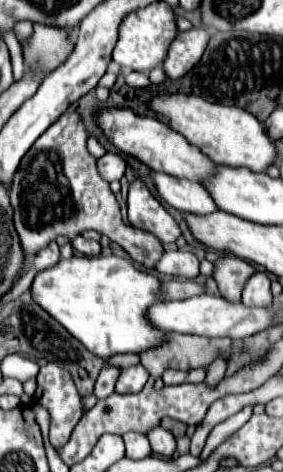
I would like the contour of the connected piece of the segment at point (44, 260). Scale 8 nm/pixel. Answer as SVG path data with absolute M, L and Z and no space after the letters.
M51 242L47 248L43 248L43 252L39 252L39 256L35 256L33 266L35 266L37 272L43 272L43 270L47 270L47 268L53 268L59 260L61 260L61 256L59 256L59 246L57 246L55 242Z

